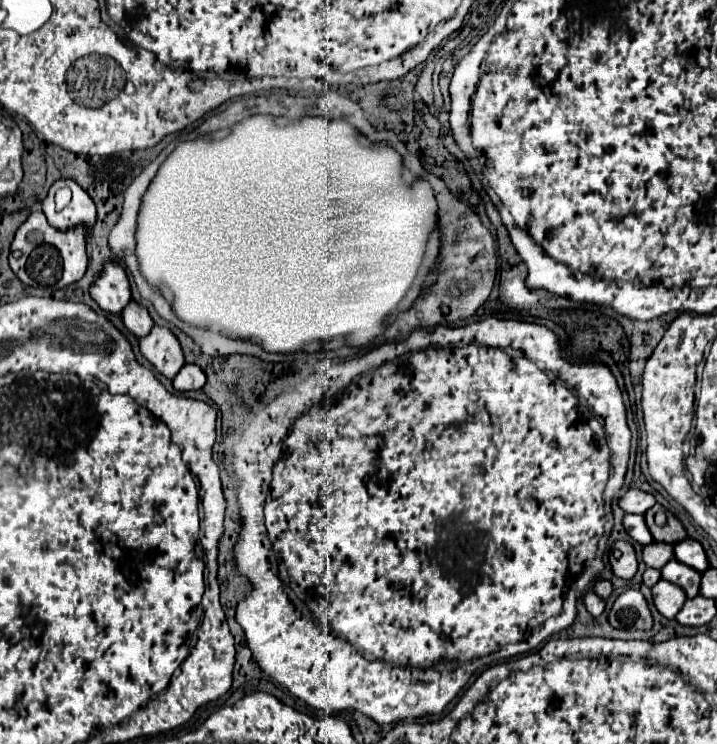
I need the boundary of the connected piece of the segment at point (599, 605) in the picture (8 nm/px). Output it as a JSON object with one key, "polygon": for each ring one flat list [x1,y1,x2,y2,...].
{"polygon":[[588,590,584,594,584,606,592,616,600,616,604,612,604,608,606,608,606,602,600,596,596,596,592,590]]}

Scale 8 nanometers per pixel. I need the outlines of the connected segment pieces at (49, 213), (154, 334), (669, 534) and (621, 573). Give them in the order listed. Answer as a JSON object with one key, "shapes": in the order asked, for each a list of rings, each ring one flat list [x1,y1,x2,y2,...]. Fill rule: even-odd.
{"shapes":[[[56,180,52,186,50,186,50,192,46,196,46,200,42,202,42,210,48,218,48,222,58,228,58,230,68,230,68,228,74,228,78,224,86,224,88,226,88,232,92,230,94,222,96,222,96,208,94,208,94,202,90,200,90,196,78,186,76,180],[62,186,70,186,72,190,72,200,66,208,62,210,56,210,54,206,54,192]],[[154,326,142,340,140,352,166,378,174,378,184,366,184,356,176,336,166,326]],[[654,510,646,512,644,518,646,518,646,524,648,524,648,528,650,528,650,532,652,532,652,536,654,536,656,542,676,544,676,542,680,542,680,540,686,538,684,526,682,526,680,520,678,520,676,516,672,516,670,512,666,512,666,524,664,524,664,526,656,526,656,522,654,522]],[[618,540,612,550,610,550,610,566,612,566,612,572,614,576,618,578,624,578,624,580,630,580,636,570,638,570,638,560,636,560,636,552,632,548,630,542,626,540]]]}

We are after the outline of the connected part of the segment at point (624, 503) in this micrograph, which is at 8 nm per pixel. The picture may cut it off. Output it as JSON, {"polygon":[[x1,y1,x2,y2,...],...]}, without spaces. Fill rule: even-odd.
{"polygon":[[630,488,626,494,618,498,618,506,628,514,644,514,656,504,654,496,648,492,642,492,638,488]]}

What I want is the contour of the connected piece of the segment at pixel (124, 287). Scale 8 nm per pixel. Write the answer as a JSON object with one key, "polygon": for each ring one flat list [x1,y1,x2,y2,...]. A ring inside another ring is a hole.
{"polygon":[[108,260,108,264,102,266,98,276,94,278,90,286,90,296,104,312,120,314,122,308,132,300,124,268,118,262]]}

